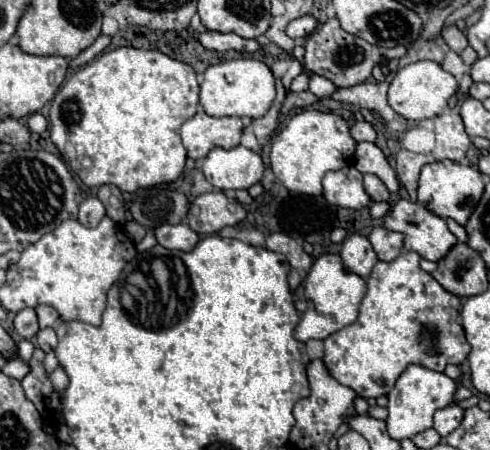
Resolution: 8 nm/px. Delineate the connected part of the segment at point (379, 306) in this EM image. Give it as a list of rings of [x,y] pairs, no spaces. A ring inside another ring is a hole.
[[[410,250],[392,262],[378,262],[370,274],[368,292],[354,324],[324,340],[324,364],[330,374],[362,398],[386,394],[408,364],[444,372],[448,364],[462,364],[470,352],[458,322],[460,298],[446,292],[420,268],[420,256]]]

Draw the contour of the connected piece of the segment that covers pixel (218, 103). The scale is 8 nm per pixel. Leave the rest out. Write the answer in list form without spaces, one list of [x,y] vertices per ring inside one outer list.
[[[254,58],[228,60],[208,66],[204,72],[204,82],[200,84],[200,104],[208,116],[248,116],[262,118],[276,96],[274,76],[270,68]]]

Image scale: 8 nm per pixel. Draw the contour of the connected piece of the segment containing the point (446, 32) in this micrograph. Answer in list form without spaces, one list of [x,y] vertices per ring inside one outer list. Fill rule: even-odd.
[[[456,26],[444,28],[444,30],[442,30],[442,38],[444,38],[444,42],[446,42],[454,52],[458,52],[458,54],[468,46],[466,36],[464,36]]]

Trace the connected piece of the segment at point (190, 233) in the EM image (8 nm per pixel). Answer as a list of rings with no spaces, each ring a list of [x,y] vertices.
[[[166,224],[156,228],[156,240],[170,250],[190,252],[198,244],[200,236],[186,224]]]

